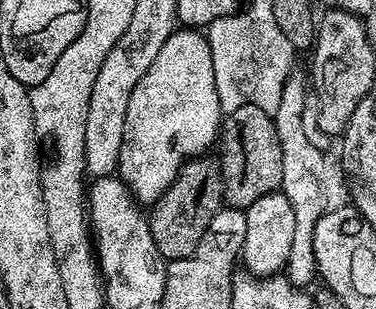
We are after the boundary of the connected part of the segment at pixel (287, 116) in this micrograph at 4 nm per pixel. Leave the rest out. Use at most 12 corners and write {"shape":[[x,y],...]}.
{"shape":[[292,72],[273,114],[280,190],[296,216],[285,276],[316,280],[313,231],[348,204],[340,164],[312,145],[302,116],[309,85]]}

